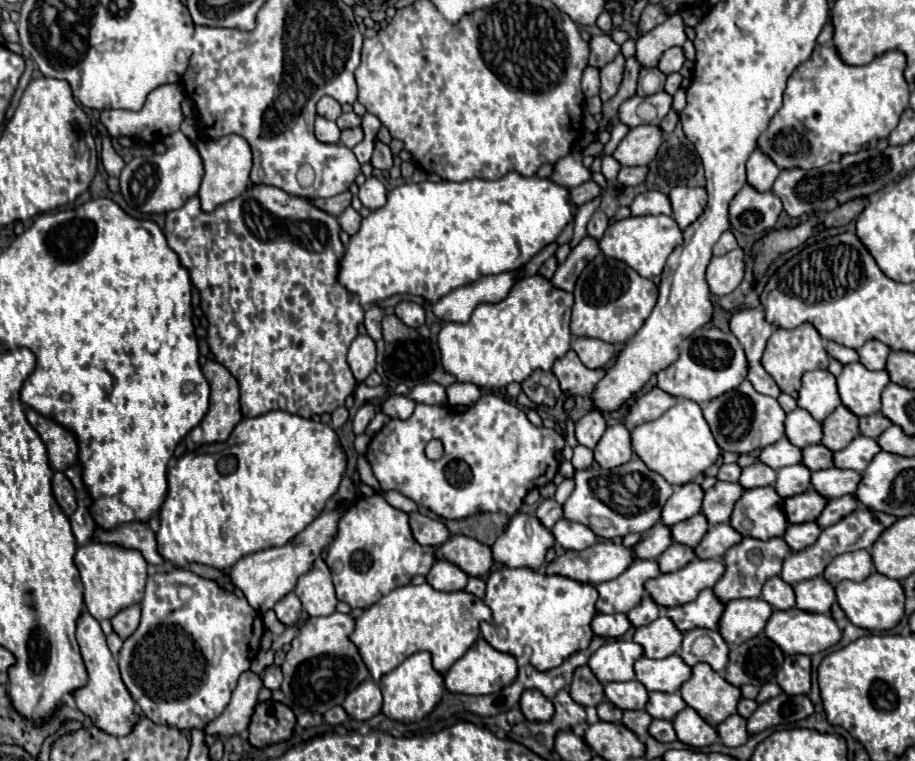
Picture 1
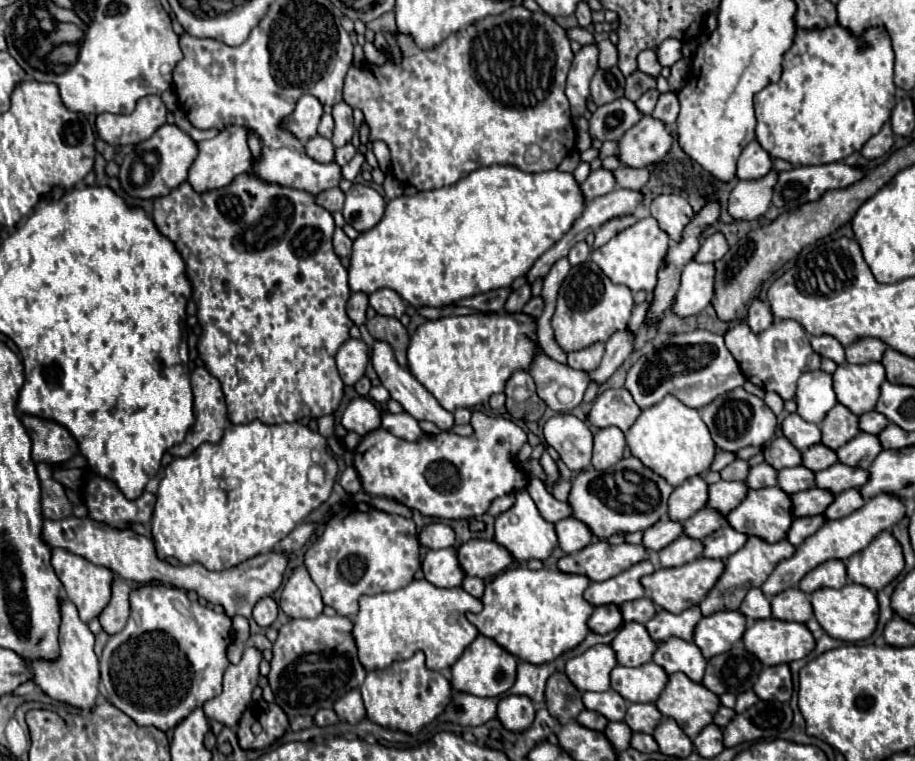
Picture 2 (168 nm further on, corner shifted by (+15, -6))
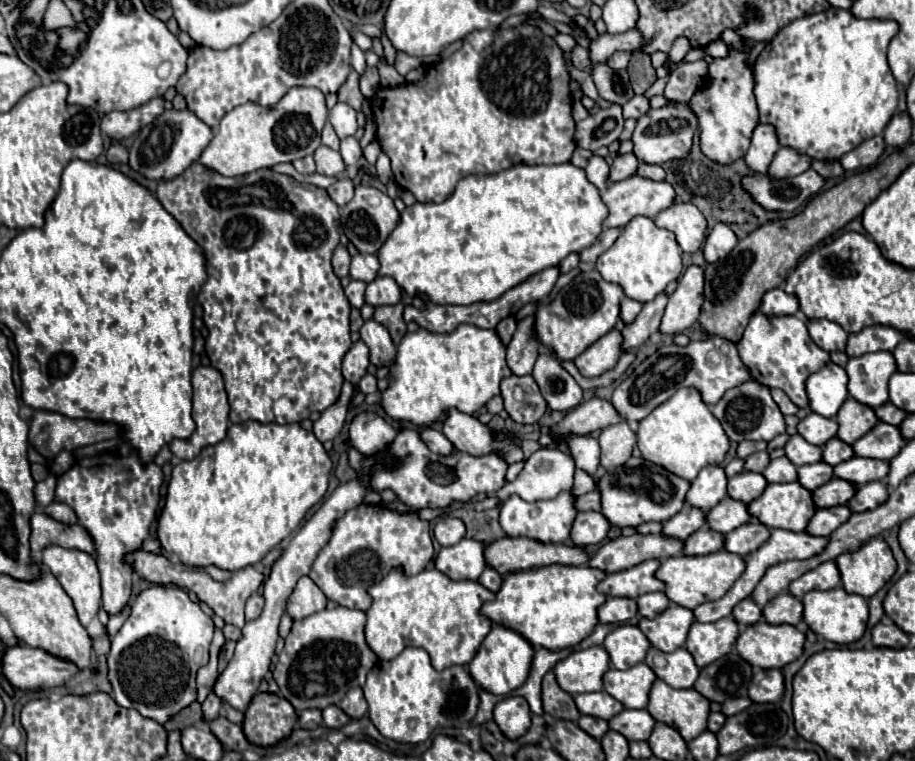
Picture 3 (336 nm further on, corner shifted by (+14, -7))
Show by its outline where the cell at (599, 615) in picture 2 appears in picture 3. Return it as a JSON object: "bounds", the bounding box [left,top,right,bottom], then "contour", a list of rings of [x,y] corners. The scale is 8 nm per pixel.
{"bounds":[598,597,638,623],"contour":[[[608,597],[598,609],[600,623],[624,623],[638,617],[638,605],[630,597]]]}

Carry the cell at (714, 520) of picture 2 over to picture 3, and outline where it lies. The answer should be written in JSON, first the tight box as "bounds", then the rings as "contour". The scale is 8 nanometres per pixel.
{"bounds":[706,497,752,533],"contour":[[[732,497],[722,499],[714,509],[708,511],[706,523],[720,533],[730,533],[732,529],[752,521],[752,515],[748,513],[748,505],[744,501],[736,501]]]}

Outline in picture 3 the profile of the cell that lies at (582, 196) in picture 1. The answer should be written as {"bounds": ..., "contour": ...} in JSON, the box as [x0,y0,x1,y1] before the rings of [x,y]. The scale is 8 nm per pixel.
{"bounds":[610,153,640,181],"contour":[[[626,153],[626,155],[616,155],[612,167],[610,167],[610,179],[612,181],[622,181],[628,179],[636,173],[640,161],[634,153]]]}

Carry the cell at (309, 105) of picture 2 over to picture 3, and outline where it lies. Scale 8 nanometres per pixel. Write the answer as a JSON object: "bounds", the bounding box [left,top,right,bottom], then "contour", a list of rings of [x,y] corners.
{"bounds":[198,85,328,177],"contour":[[[296,85],[290,87],[274,107],[262,107],[248,101],[226,113],[198,163],[226,177],[240,177],[262,167],[292,163],[296,159],[314,155],[314,151],[320,147],[320,133],[326,121],[328,107],[324,93],[320,89]]]}

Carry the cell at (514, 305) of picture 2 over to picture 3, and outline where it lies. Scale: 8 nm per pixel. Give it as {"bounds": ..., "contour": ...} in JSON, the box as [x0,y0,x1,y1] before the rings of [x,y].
{"bounds":[494,317,516,345],"contour":[[[514,317],[502,319],[502,321],[496,325],[494,331],[496,331],[496,335],[500,337],[500,341],[502,341],[504,345],[508,345],[510,339],[512,339],[512,335],[514,335],[514,331],[516,331],[516,321],[514,321]]]}

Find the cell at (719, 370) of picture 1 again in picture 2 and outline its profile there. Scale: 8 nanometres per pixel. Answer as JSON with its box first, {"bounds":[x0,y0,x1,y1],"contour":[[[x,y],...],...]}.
{"bounds":[625,330,745,410],"contour":[[[693,330],[675,336],[655,336],[655,340],[645,342],[639,352],[639,360],[627,372],[625,388],[633,394],[641,410],[661,402],[667,394],[673,394],[685,406],[699,410],[717,396],[743,386],[745,382],[745,376],[727,350],[723,336],[707,330]]]}

